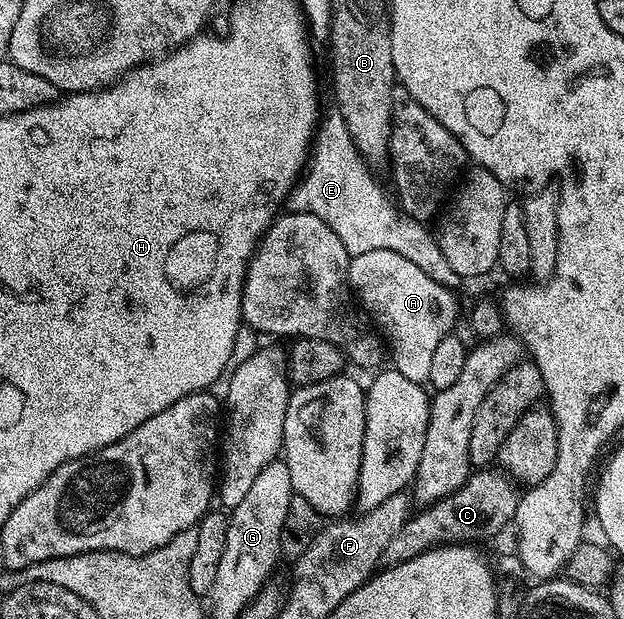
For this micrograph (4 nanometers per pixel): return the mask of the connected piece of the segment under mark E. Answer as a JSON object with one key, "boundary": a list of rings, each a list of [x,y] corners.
{"boundary":[[[331,111],[331,114],[322,118],[317,132],[313,138],[313,152],[309,157],[309,168],[302,176],[302,179],[291,190],[285,202],[286,208],[292,213],[308,213],[317,215],[321,223],[333,227],[333,235],[345,243],[345,251],[349,255],[365,251],[386,250],[395,251],[402,258],[409,259],[414,266],[421,271],[443,284],[447,289],[458,290],[461,279],[457,271],[445,260],[445,254],[441,252],[438,236],[434,232],[427,230],[428,226],[424,222],[415,220],[399,208],[394,200],[387,198],[387,193],[375,182],[375,177],[370,173],[368,162],[364,161],[363,156],[357,151],[353,139],[349,135],[349,127],[345,127],[345,119],[338,111]]]}

